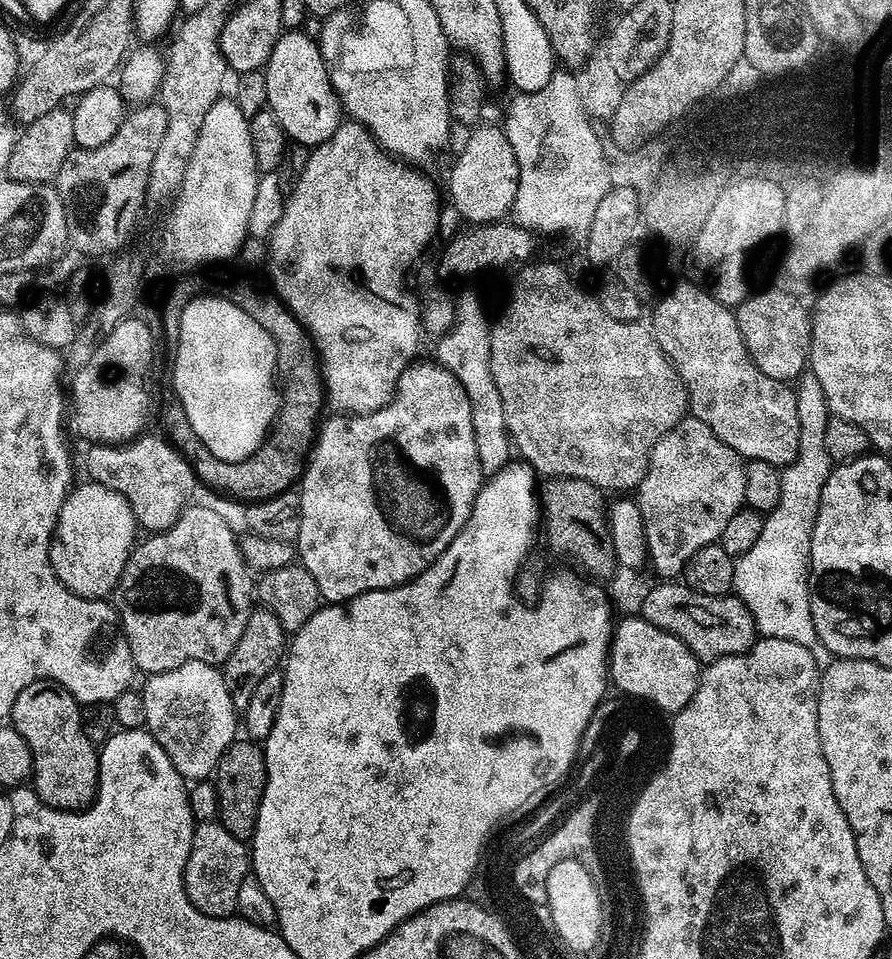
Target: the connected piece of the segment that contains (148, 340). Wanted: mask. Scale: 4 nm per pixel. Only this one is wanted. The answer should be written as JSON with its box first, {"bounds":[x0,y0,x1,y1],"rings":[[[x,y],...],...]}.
{"bounds":[70,318,152,444],"rings":[[[129,318],[123,320],[121,326],[126,328],[126,334],[136,334],[134,340],[124,342],[124,346],[128,350],[120,350],[120,362],[112,362],[118,360],[118,352],[110,350],[110,339],[118,340],[117,328],[111,335],[105,338],[96,348],[94,358],[90,358],[90,362],[84,368],[79,369],[75,373],[76,376],[72,380],[72,388],[70,384],[70,408],[76,411],[76,428],[82,435],[88,439],[88,442],[95,442],[98,444],[123,444],[127,441],[136,439],[141,435],[144,424],[144,415],[148,412],[148,388],[144,385],[144,371],[148,368],[148,363],[152,360],[152,332],[137,318]]]}

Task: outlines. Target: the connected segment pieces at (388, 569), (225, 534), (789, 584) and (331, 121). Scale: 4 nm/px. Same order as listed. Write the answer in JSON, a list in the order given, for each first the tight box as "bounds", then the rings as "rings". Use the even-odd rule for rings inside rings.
[{"bounds":[294,362,486,604],"rings":[[[413,362],[405,368],[396,383],[396,392],[392,401],[378,410],[366,413],[365,416],[351,414],[332,414],[319,425],[318,435],[312,445],[311,453],[304,466],[304,474],[298,481],[300,494],[300,525],[294,541],[294,552],[301,568],[306,569],[310,578],[320,591],[321,601],[328,604],[343,604],[358,598],[358,594],[366,594],[374,590],[397,588],[400,584],[408,584],[415,576],[425,572],[431,564],[450,546],[450,542],[462,530],[466,518],[476,500],[486,475],[480,468],[478,450],[475,446],[474,422],[471,418],[471,402],[466,390],[460,385],[458,378],[439,363],[420,364]]]},{"bounds":[114,503,254,674],"rings":[[[193,503],[181,512],[180,517],[173,522],[164,532],[149,535],[148,540],[141,539],[133,547],[128,556],[126,566],[122,570],[120,580],[114,589],[114,607],[116,614],[120,618],[120,626],[124,629],[124,637],[128,643],[128,649],[132,655],[133,665],[149,674],[172,671],[186,662],[204,662],[215,666],[223,665],[228,656],[238,646],[238,638],[242,638],[242,630],[246,630],[248,615],[254,610],[254,576],[248,564],[244,561],[244,555],[240,553],[238,536],[232,533],[232,528],[228,525],[228,520],[220,512],[215,512],[212,508],[203,508],[202,505]]]},{"bounds":[732,374,834,670],"rings":[[[811,374],[799,377],[794,391],[800,423],[798,454],[794,462],[780,473],[782,498],[778,498],[778,506],[773,512],[764,516],[758,542],[754,542],[754,547],[746,550],[746,554],[735,557],[732,587],[735,595],[750,610],[761,637],[786,638],[786,642],[806,646],[814,662],[823,670],[832,665],[834,657],[814,630],[814,618],[810,614],[812,593],[808,590],[808,559],[822,486],[834,467],[826,450],[826,422],[830,413],[822,386],[818,386],[818,378]]]},{"bounds":[262,30,342,146],"rings":[[[285,30],[262,69],[266,78],[268,108],[282,126],[289,141],[305,146],[326,142],[342,122],[340,100],[328,77],[328,67],[320,53],[319,43],[304,30]]]}]

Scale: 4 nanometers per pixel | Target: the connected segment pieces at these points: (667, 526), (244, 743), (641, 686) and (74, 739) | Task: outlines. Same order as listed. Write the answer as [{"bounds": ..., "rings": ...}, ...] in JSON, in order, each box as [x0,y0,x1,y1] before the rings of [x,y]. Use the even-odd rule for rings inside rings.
[{"bounds":[634,418,746,578],"rings":[[[685,418],[674,426],[652,448],[652,455],[648,457],[648,469],[642,478],[640,487],[635,489],[634,499],[642,510],[642,522],[646,530],[646,546],[648,547],[647,563],[660,578],[676,578],[685,571],[694,554],[702,550],[702,546],[717,543],[726,522],[734,518],[736,511],[745,507],[744,491],[746,478],[744,477],[745,461],[706,422],[695,418]]]},{"bounds":[214,738,266,841],"rings":[[[247,738],[237,739],[224,751],[214,773],[214,783],[218,790],[218,806],[220,814],[218,823],[234,838],[251,841],[254,830],[258,826],[258,806],[262,802],[262,794],[266,786],[266,762],[264,750],[259,743]]]},{"bounds":[608,614,702,712],"rings":[[[633,614],[615,621],[608,670],[611,683],[622,686],[622,690],[640,692],[640,696],[659,701],[663,708],[677,708],[680,712],[698,686],[702,664],[681,640],[674,638],[674,634]]]},{"bounds":[10,680,100,812],"rings":[[[39,680],[18,698],[14,706],[10,723],[26,738],[32,755],[32,778],[36,797],[49,804],[51,808],[78,812],[88,807],[96,799],[96,783],[100,773],[100,757],[97,745],[90,742],[84,733],[81,705],[55,680]]]}]

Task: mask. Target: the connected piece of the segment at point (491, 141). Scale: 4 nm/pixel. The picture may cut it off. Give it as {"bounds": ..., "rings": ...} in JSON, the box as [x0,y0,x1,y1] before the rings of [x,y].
{"bounds":[448,124,519,225],"rings":[[[480,124],[473,127],[469,132],[471,134],[467,138],[464,148],[450,172],[450,180],[448,182],[450,196],[459,214],[468,220],[466,221],[467,223],[475,225],[495,223],[501,221],[512,209],[519,176],[516,158],[507,136],[499,125],[486,126],[486,124]]]}

